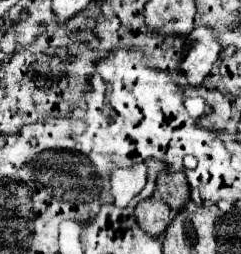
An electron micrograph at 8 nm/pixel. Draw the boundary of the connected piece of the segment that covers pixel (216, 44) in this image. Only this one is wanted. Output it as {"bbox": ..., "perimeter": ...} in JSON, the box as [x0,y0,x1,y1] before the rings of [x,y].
{"bbox":[180,27,222,85],"perimeter":[[[196,27],[188,35],[186,55],[180,63],[180,69],[188,75],[190,85],[200,85],[204,77],[210,75],[210,69],[218,61],[222,45],[212,27]]]}

